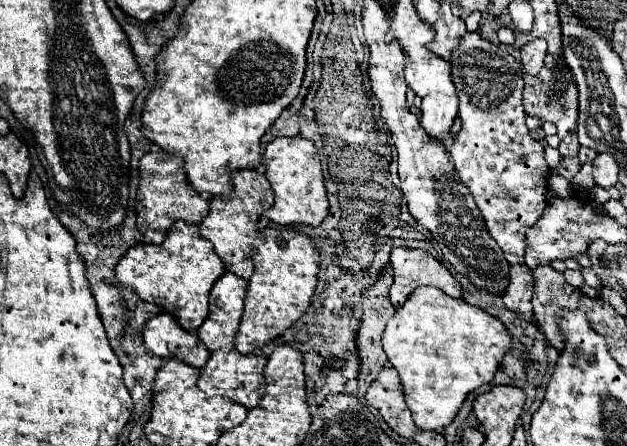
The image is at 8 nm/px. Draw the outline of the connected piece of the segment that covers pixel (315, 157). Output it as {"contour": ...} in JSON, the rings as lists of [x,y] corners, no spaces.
{"contour":[[[277,137],[267,143],[265,153],[265,167],[269,183],[275,191],[275,203],[263,215],[279,225],[313,225],[317,227],[329,213],[327,191],[323,185],[321,161],[315,145],[303,137]]]}

